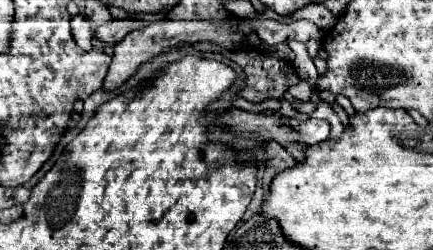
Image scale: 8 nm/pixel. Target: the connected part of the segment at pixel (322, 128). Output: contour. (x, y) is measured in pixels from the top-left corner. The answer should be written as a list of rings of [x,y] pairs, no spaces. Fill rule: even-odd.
[[[285,119],[285,123],[289,123],[291,127],[295,127],[301,133],[299,143],[317,145],[317,143],[321,143],[321,141],[325,141],[329,137],[329,123],[321,121],[321,119],[307,119],[307,121]]]

